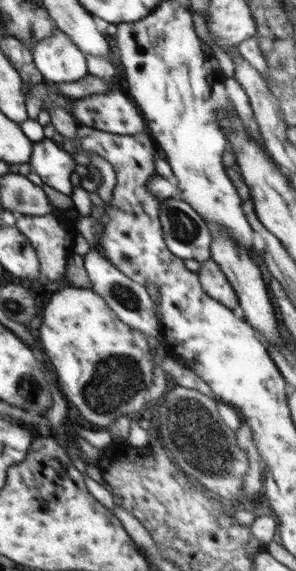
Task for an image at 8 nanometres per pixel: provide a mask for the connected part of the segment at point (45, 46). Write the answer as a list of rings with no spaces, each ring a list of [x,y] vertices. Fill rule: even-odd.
[[[58,27],[53,33],[34,45],[32,50],[34,66],[43,77],[44,82],[76,82],[84,78],[87,72],[87,58],[85,54],[71,41],[71,38]]]

